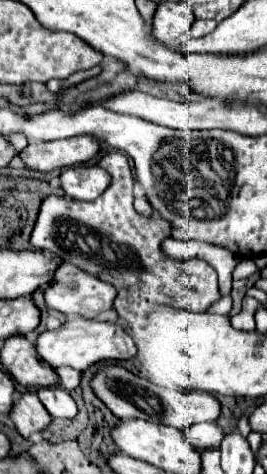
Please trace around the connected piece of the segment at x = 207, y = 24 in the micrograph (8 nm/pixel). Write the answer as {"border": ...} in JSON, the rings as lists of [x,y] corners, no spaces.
{"border":[[[196,20],[194,24],[192,24],[192,30],[190,30],[190,36],[192,38],[202,38],[202,36],[206,36],[208,32],[212,32],[214,28],[216,28],[216,20]]]}

